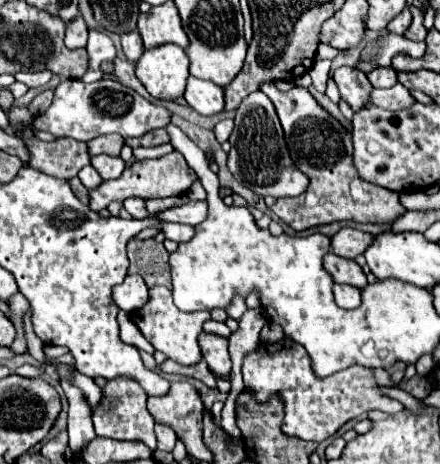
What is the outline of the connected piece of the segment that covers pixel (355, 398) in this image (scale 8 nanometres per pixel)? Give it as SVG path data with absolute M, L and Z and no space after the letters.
M287 337L277 343L259 343L243 359L243 381L253 399L259 403L267 403L271 395L277 395L283 401L285 419L281 431L289 437L321 443L353 417L361 417L373 409L385 413L399 413L405 408L399 401L381 393L373 369L353 365L341 373L333 373L331 377L319 379L311 373L309 363L311 359L307 357L303 345Z

